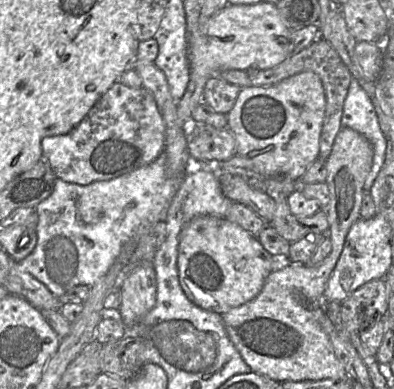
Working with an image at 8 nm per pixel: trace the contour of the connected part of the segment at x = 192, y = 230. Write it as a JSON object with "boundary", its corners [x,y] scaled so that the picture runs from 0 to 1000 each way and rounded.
{"boundary":[[[515,553],[487,563],[462,591],[452,643],[449,684],[457,730],[495,784],[513,794],[569,807],[645,769],[665,746],[680,707],[703,686],[693,661],[652,609],[576,560]]]}

